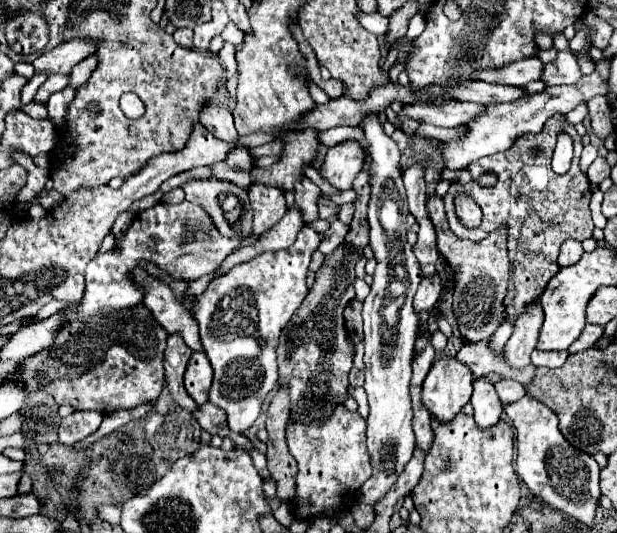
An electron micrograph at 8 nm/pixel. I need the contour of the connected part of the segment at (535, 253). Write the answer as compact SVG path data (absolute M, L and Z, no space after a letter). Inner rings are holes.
M557 113L545 123L541 133L521 137L515 141L513 149L505 153L497 153L493 157L483 157L481 161L471 163L469 171L473 175L473 181L469 181L467 185L453 181L449 193L443 197L449 225L459 223L459 217L455 213L455 197L461 193L469 195L483 209L481 225L477 229L453 229L457 237L479 241L487 237L493 229L507 231L507 249L509 249L509 259L513 265L511 269L513 277L509 279L509 289L507 289L507 297L503 305L507 309L507 319L511 319L513 323L527 309L529 303L541 297L547 281L559 271L557 255L559 255L561 243L565 239L585 241L587 237L591 237L591 231L593 231L593 221L589 211L591 185L585 173L579 169L581 151L583 151L581 135L575 131L575 127L565 123L565 117L561 113ZM559 133L571 135L573 147L575 147L573 165L565 175L557 175L551 169L551 155L553 155ZM491 163L507 163L507 169L505 167L493 169ZM483 173L495 173L497 183L493 187L481 187L477 179Z

